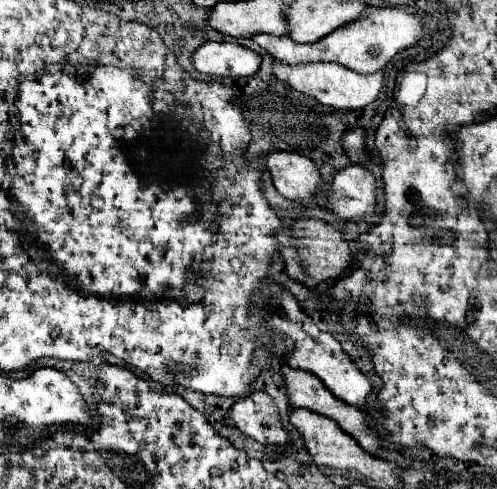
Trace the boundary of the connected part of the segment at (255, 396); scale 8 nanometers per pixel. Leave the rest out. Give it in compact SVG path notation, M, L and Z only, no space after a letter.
M255 391L249 397L233 403L229 417L243 435L255 439L257 443L289 443L289 433L279 423L277 405L263 391Z

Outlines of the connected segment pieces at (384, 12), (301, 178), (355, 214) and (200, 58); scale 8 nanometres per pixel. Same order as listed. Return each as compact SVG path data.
M367 7L361 17L353 25L347 25L345 29L335 29L335 33L329 33L329 37L323 37L321 41L301 45L295 43L291 37L281 35L255 35L253 41L271 53L277 61L287 65L303 65L303 63L317 63L317 61L331 61L339 63L347 69L353 69L357 73L375 73L381 71L395 55L397 51L415 45L423 37L423 25L421 21L405 11L399 9L375 9Z
M267 153L261 157L271 173L275 189L291 201L311 201L321 177L313 161L299 153Z
M361 165L339 169L331 181L327 211L341 219L363 219L373 213L377 203L375 177Z
M207 41L193 53L193 65L205 75L245 77L259 69L261 57L255 51L235 43Z

